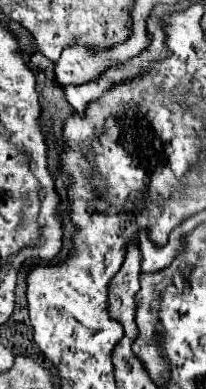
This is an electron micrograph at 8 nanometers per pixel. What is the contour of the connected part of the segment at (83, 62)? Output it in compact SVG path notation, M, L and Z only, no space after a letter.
M68 46L62 50L60 60L54 64L56 66L56 80L60 82L60 86L66 84L84 84L92 78L96 78L100 72L104 72L112 62L108 58L110 50L92 50L88 46Z

